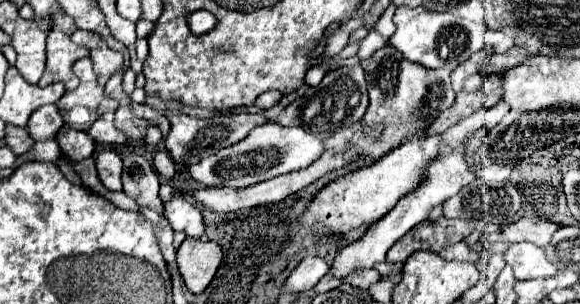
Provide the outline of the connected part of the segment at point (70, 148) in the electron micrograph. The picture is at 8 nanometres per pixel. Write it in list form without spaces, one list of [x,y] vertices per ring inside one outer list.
[[[62,127],[56,135],[56,141],[72,161],[82,161],[94,153],[94,141],[86,131],[76,131],[70,127]]]

